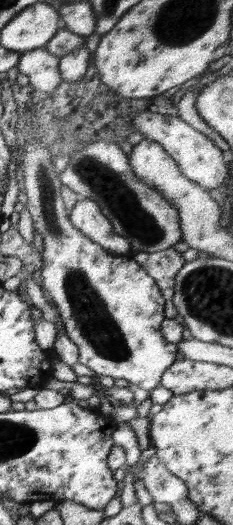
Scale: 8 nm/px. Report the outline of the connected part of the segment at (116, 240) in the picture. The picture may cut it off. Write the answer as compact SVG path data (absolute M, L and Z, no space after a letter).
M86 198L75 204L69 221L75 229L84 233L90 241L100 245L109 254L129 255L130 242L114 233L112 223L100 212L94 200Z

